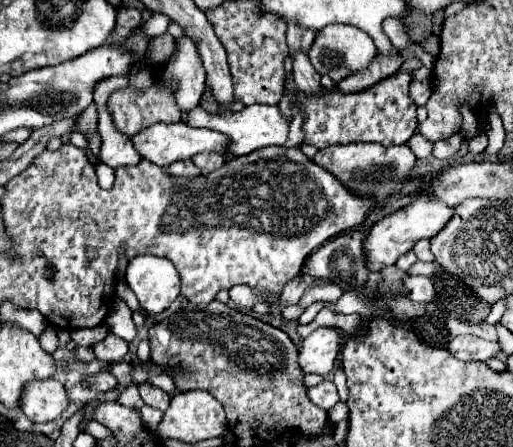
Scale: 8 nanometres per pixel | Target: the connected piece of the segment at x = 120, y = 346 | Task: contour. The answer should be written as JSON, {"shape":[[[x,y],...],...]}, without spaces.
{"shape":[[[107,334],[101,342],[97,342],[93,346],[97,360],[103,362],[119,362],[125,354],[127,354],[127,342],[115,334]]]}

